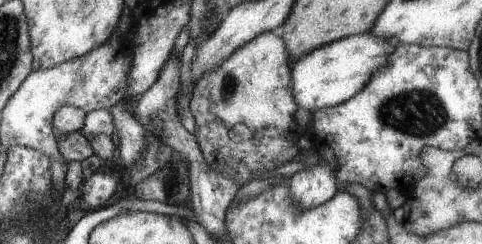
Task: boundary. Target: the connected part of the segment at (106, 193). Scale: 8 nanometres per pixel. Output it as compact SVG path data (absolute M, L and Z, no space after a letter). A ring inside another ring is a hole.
M104 169L99 170L96 174L84 180L81 186L82 200L92 208L96 209L105 207L108 200L116 194L118 190L118 180L114 174L105 173Z

